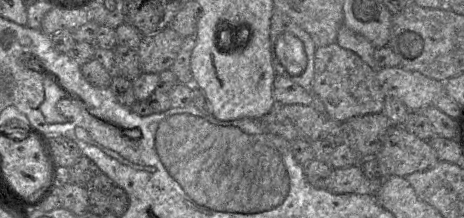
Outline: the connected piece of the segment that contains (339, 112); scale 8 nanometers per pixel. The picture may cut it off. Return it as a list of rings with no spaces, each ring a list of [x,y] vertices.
[[[337,43],[319,47],[315,51],[314,77],[310,91],[322,101],[327,116],[337,122],[345,122],[356,116],[382,113],[386,96],[379,84],[377,71],[357,54]]]

